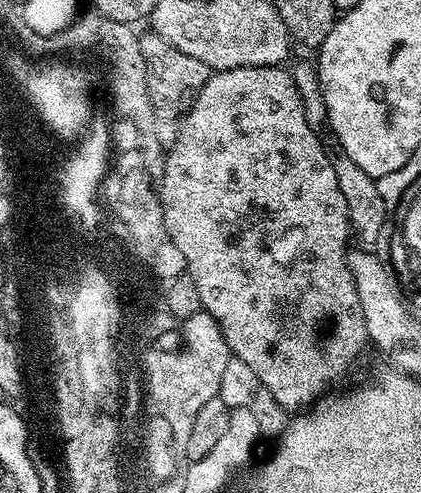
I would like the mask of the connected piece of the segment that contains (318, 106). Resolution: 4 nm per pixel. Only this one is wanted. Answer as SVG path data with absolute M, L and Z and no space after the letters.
M312 61L297 62L291 66L291 73L295 80L295 88L303 100L303 112L307 116L307 124L311 124L311 128L321 139L323 148L331 160L331 168L335 168L335 180L339 180L339 192L343 192L343 200L347 200L349 225L352 233L356 237L357 234L361 237L360 245L362 247L376 247L376 242L381 238L381 225L384 224L385 213L387 213L385 202L379 196L377 179L367 176L367 172L363 172L363 168L359 168L359 164L355 164L355 160L351 160L351 156L347 156L347 152L343 152L343 144L339 144L339 140L330 130L327 104L321 91L321 77L317 74L316 65Z

